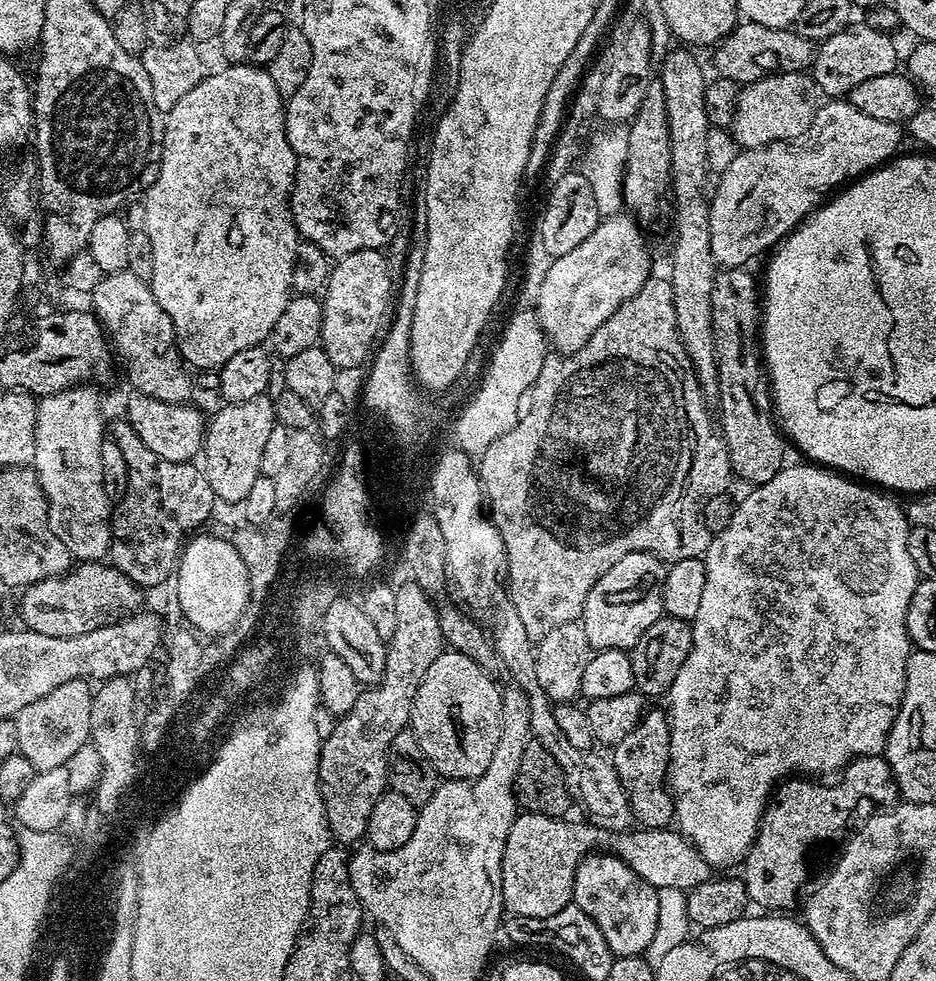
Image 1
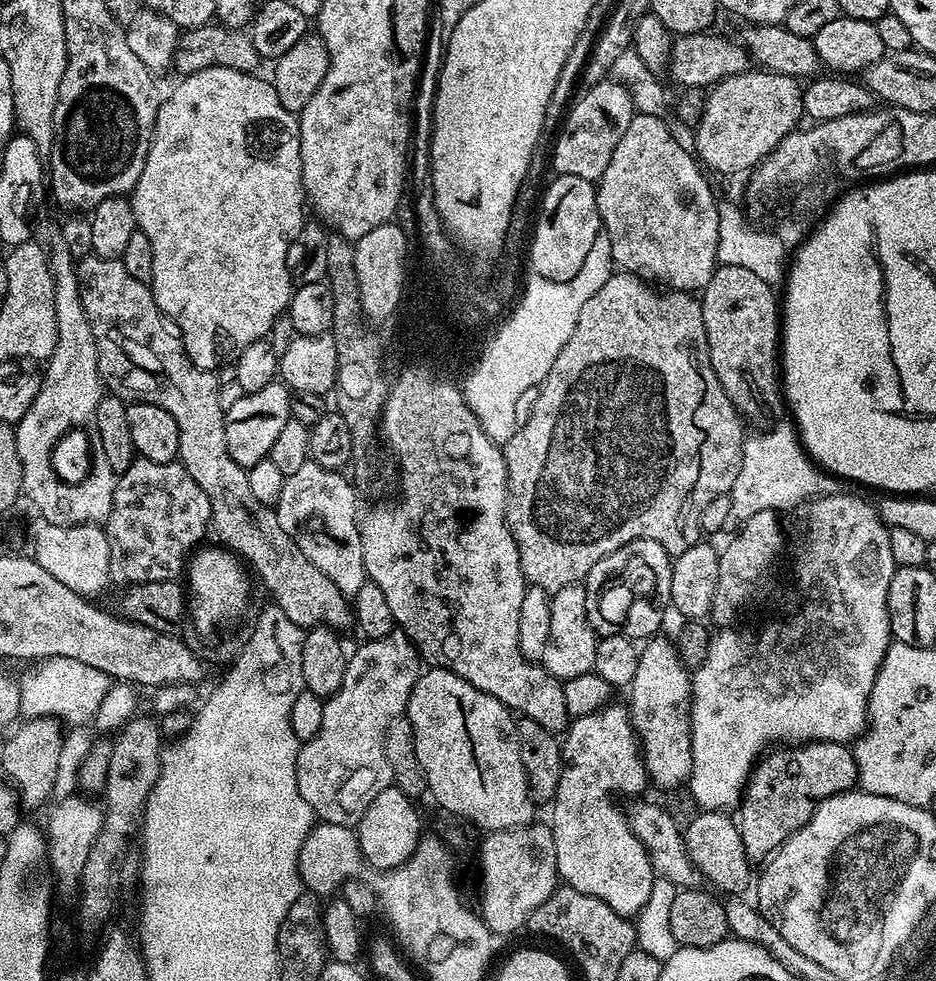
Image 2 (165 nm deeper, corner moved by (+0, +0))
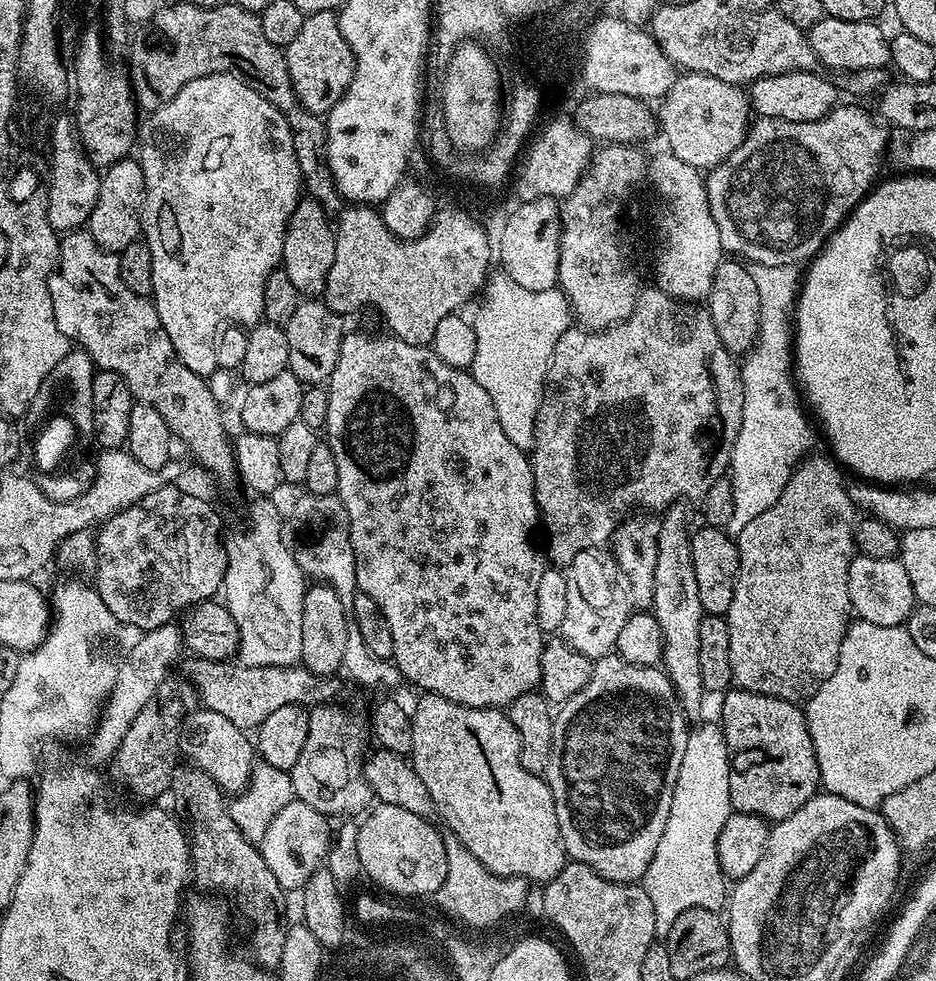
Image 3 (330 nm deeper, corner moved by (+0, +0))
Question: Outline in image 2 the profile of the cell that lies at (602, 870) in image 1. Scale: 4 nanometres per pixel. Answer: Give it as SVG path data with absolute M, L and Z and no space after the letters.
M609 703L597 712L575 717L563 733L558 790L550 804L550 827L559 879L567 887L582 890L582 894L602 898L602 902L606 902L606 906L610 906L610 910L614 910L619 916L634 918L640 913L642 906L646 906L652 883L658 877L652 870L648 851L628 825L627 815L612 805L611 796L615 792L640 792L644 787L649 787L650 781L644 758L640 754L636 732L632 728L632 718L623 703L616 703Z

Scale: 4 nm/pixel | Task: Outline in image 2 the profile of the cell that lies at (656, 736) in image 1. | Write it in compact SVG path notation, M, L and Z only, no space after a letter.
M657 634L640 648L638 670L627 689L626 707L632 718L632 728L640 745L640 754L648 771L649 781L660 788L674 788L683 785L692 775L692 755L690 754L690 710L692 709L692 677L685 668L675 643L664 634Z

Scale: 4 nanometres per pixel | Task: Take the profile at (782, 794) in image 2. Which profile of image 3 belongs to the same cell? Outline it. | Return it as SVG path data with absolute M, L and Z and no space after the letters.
M737 686L725 691L722 699L724 705L720 708L720 716L724 719L722 727L730 757L730 802L733 809L761 816L765 822L790 818L790 814L794 814L794 810L803 806L810 797L817 795L821 787L820 771L805 709L799 703L762 693L748 692Z

